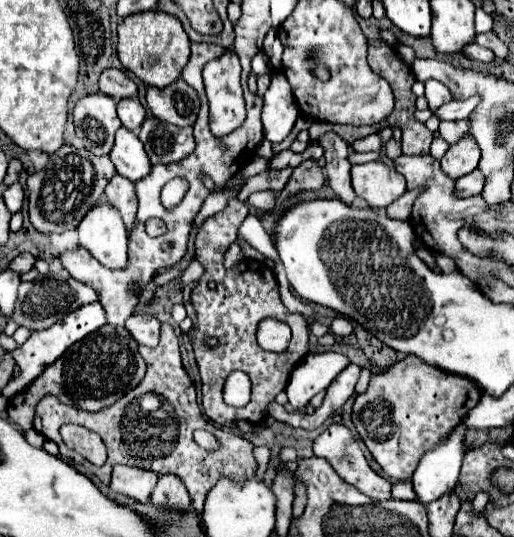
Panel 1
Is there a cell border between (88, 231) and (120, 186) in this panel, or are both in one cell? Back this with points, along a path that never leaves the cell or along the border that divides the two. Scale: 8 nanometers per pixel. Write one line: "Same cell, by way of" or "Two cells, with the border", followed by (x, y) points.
Two cells, with the border (105, 197), (108, 199), (108, 202), (112, 203), (112, 206), (116, 207), (116, 210), (119, 210), (120, 218), (123, 218), (129, 231)

